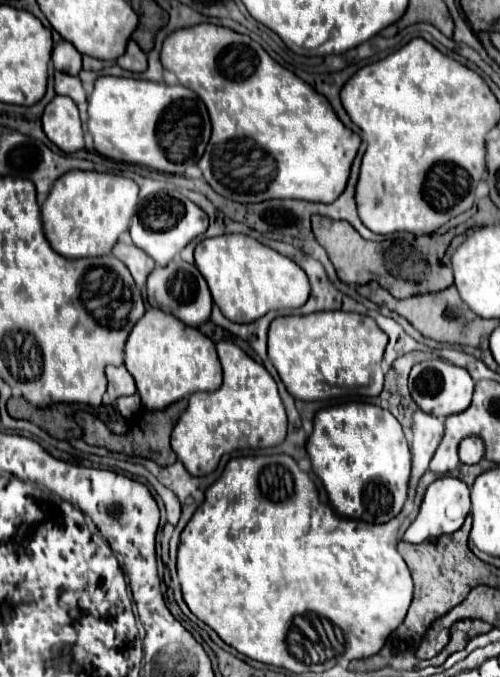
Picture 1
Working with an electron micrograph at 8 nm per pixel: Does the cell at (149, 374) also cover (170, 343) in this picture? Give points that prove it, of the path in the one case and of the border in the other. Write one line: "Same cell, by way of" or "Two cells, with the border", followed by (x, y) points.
Same cell, by way of (150, 366), (161, 341)

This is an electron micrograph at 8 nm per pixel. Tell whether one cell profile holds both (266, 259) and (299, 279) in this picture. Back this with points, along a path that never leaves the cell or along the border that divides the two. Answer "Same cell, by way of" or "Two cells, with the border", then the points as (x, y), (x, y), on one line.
Same cell, by way of (285, 268)

